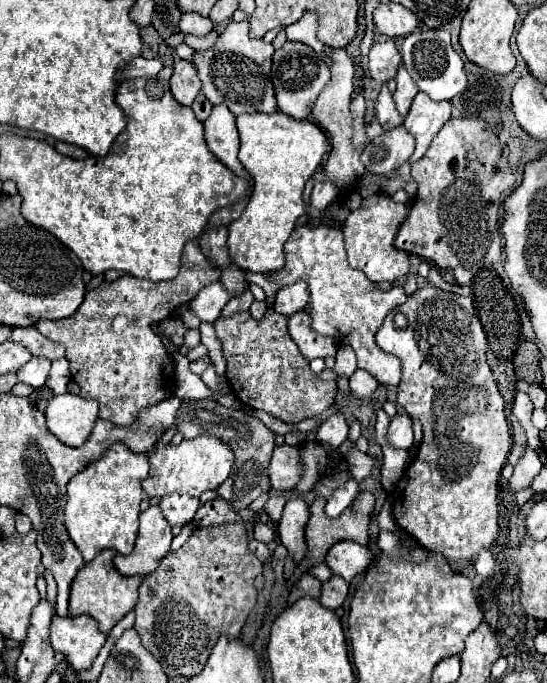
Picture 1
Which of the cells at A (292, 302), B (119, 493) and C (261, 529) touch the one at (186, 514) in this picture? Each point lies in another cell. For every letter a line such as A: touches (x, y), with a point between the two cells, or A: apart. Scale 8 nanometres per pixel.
A: apart
B: apart
C: apart

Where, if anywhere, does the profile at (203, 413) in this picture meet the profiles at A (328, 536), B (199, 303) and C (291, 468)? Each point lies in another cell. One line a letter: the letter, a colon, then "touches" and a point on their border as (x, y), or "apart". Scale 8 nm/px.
A: apart
B: apart
C: touches (268, 467)

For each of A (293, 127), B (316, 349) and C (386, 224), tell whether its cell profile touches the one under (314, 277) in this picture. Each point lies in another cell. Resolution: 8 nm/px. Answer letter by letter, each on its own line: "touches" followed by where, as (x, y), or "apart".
A: touches (284, 259)
B: touches (320, 332)
C: touches (350, 264)

